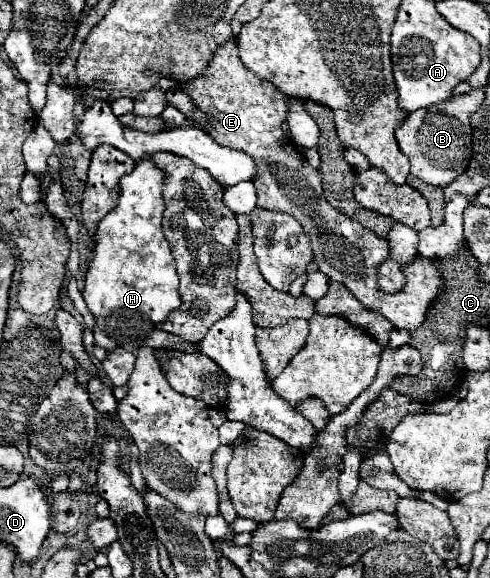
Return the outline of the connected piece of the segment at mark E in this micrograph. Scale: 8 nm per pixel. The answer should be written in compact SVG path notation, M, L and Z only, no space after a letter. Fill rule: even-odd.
M227 42L221 46L209 62L209 70L193 82L181 84L181 88L205 110L211 130L205 130L221 146L241 150L257 162L257 178L253 180L257 188L259 208L291 214L311 240L311 250L315 264L331 280L345 284L355 298L369 310L385 316L395 328L417 330L425 322L429 306L447 290L445 278L441 274L439 262L429 258L417 258L405 270L407 282L405 290L397 294L381 294L377 290L377 266L389 254L387 240L377 238L373 232L365 230L357 220L337 212L323 196L321 174L317 168L309 166L303 156L299 156L295 143L282 131L283 122L289 116L289 96L285 96L275 84L257 78L253 72L245 70L237 56L237 44Z

